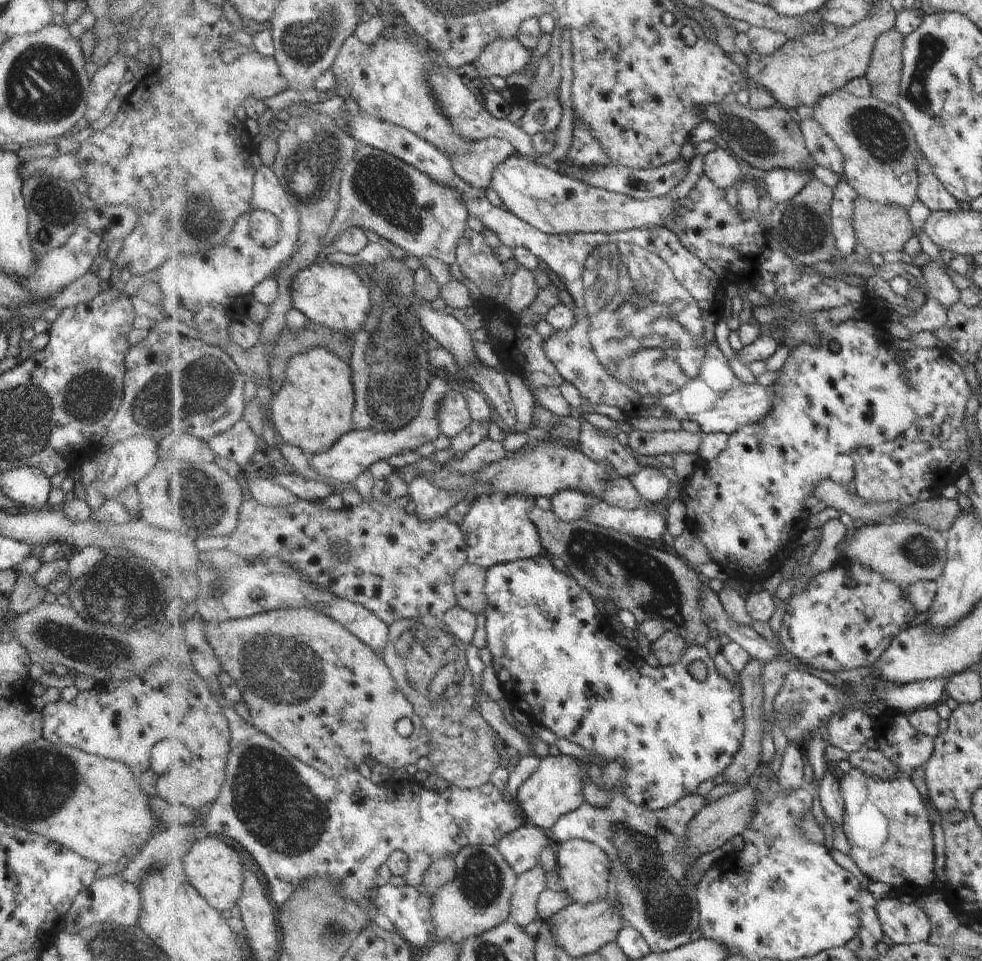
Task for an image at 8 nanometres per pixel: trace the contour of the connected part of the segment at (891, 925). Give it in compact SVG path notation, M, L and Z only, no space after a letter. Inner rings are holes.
M891 896L878 901L877 912L884 934L895 945L910 945L930 939L931 922L915 903L908 905Z

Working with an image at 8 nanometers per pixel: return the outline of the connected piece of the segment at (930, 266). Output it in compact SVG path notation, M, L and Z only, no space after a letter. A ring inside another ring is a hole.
M928 258L928 263L921 268L921 274L927 282L928 296L935 297L946 309L960 300L961 291L941 264Z

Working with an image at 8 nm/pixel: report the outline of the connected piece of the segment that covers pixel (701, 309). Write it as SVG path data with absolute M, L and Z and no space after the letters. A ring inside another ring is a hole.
M349 107L351 112L350 118L347 120L346 126L350 128L350 134L357 137L357 140L362 140L363 144L375 147L376 149L381 149L382 151L388 152L403 162L410 164L424 172L439 184L445 185L446 187L451 187L456 191L459 191L464 197L467 208L471 216L480 220L481 224L494 232L499 238L501 244L508 246L510 249L517 247L528 248L537 258L542 259L555 273L559 276L561 282L563 282L565 289L572 295L574 300L574 313L576 316L576 323L572 329L566 331L557 331L550 337L544 339L544 351L549 357L549 360L553 361L556 365L557 370L564 376L566 381L569 381L577 389L581 396L583 402L589 402L589 404L606 404L609 406L618 407L625 416L629 418L635 417L655 417L658 419L673 417L674 419L679 419L683 421L693 421L696 422L703 430L703 434L708 435L709 433L725 433L730 435L735 432L739 427L743 427L748 424L759 423L765 417L769 416L772 412L772 404L774 398L776 398L776 388L772 385L761 386L757 383L743 383L738 380L736 372L730 365L731 360L727 360L727 356L721 352L721 348L717 345L715 341L715 326L717 322L722 320L722 307L723 300L725 300L725 288L726 282L721 280L707 266L698 256L695 256L682 242L680 236L669 230L665 226L650 226L645 228L634 228L623 232L614 233L561 233L560 235L552 235L538 228L535 228L532 224L525 222L522 218L519 218L514 212L509 209L502 210L499 207L493 206L489 200L487 200L487 194L485 194L485 189L478 189L472 187L468 182L465 182L459 175L455 172L451 160L445 153L442 153L438 148L435 148L432 144L429 144L425 139L417 136L414 132L411 132L405 127L400 127L390 122L385 122L384 120L367 116L356 111L354 108Z

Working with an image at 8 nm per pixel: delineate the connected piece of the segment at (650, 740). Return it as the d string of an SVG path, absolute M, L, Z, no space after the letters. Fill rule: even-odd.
M541 554L535 558L516 560L510 563L500 564L491 567L486 574L486 595L488 605L486 606L486 632L487 632L487 648L493 656L494 672L501 684L501 690L504 698L512 707L518 708L529 717L532 724L543 725L549 728L558 738L558 742L562 739L585 747L590 753L589 759L600 755L601 760L615 761L622 759L625 765L628 765L628 776L624 780L624 793L630 798L633 804L643 808L658 811L677 804L682 798L695 794L695 790L707 782L717 778L719 774L725 773L733 764L736 754L741 750L741 745L745 738L745 713L744 700L742 699L742 684L739 680L737 686L733 686L727 678L723 678L713 662L713 658L709 656L709 652L705 647L689 644L683 658L674 665L660 665L658 667L649 667L649 676L645 676L635 662L621 658L621 652L629 652L629 648L621 647L615 642L617 630L611 624L611 618L604 616L597 610L595 600L591 598L587 588L582 587L578 581L571 576L565 576L563 572L559 572L553 562L551 556ZM691 662L703 662L707 668L707 678L705 682L699 682L697 678L693 678L687 670L687 664Z

